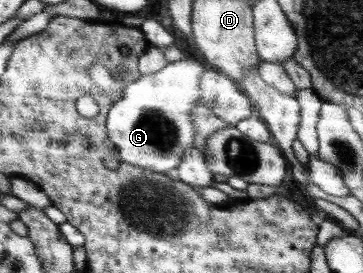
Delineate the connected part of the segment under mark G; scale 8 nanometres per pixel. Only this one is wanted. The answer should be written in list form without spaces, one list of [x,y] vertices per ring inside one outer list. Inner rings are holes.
[[[184,59],[167,62],[159,72],[141,75],[134,83],[127,84],[122,97],[115,101],[107,117],[108,137],[116,146],[116,158],[120,162],[163,174],[172,174],[183,163],[185,151],[194,147],[195,129],[190,112],[199,104],[201,77],[205,71],[207,71],[206,68],[200,62]]]

